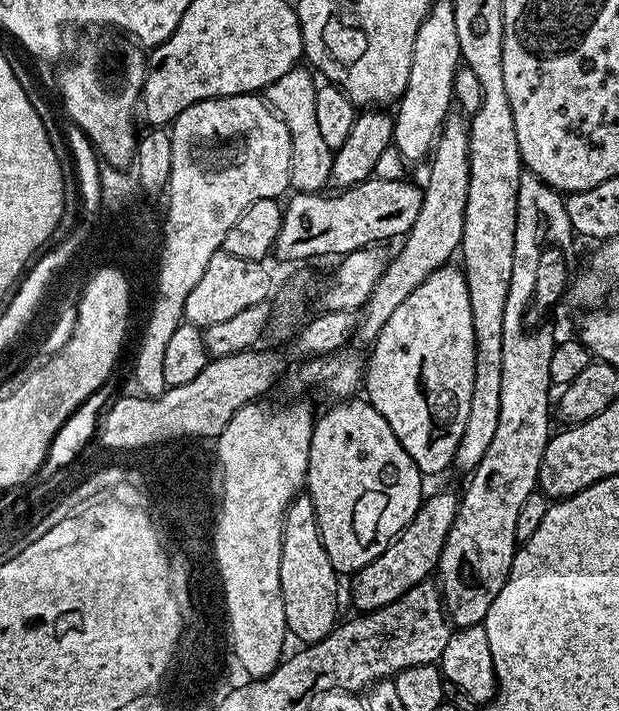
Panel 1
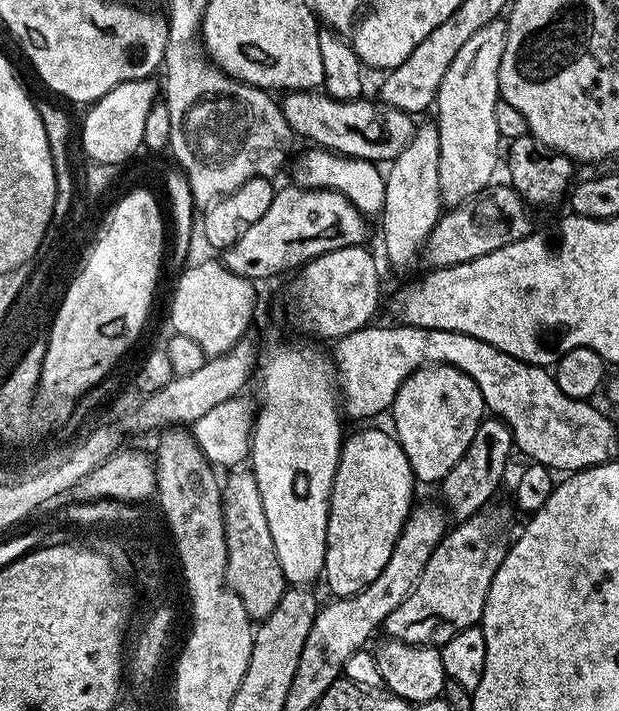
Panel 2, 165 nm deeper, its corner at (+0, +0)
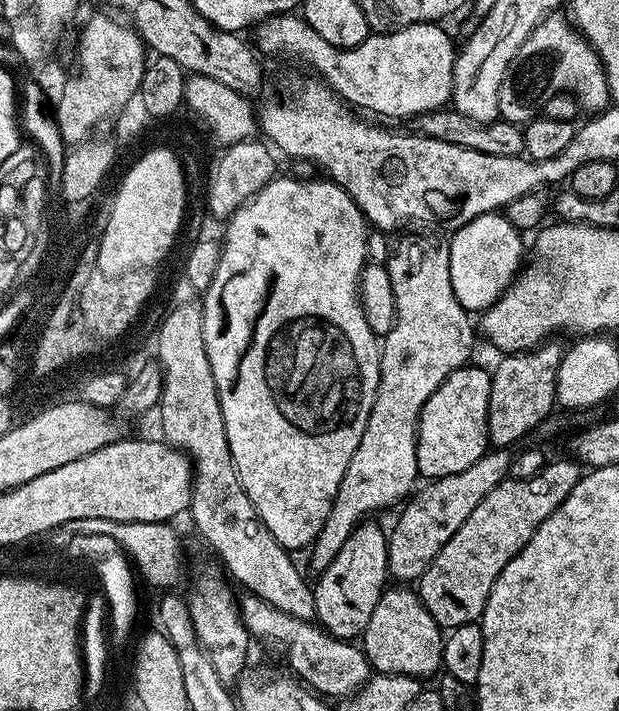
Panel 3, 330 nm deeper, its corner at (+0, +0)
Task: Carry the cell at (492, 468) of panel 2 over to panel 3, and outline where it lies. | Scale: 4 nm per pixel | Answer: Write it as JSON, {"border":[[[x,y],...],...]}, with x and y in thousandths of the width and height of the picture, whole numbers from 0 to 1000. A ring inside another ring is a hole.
{"border":[[[880,481],[851,495],[816,499],[814,508],[793,519],[788,616],[800,629],[827,630],[838,626],[838,619],[851,608],[864,605],[900,572],[898,533],[914,489],[913,485],[892,482]]]}

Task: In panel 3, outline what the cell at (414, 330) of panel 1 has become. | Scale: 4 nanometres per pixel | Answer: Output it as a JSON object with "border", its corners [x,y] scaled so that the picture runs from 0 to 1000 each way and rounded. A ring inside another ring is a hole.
{"border":[[[751,515],[727,525],[714,543],[695,554],[688,571],[682,571],[672,612],[672,637],[675,661],[687,677],[740,667],[753,661],[753,655],[766,655],[766,650],[772,650],[772,644],[790,634],[788,572],[795,525],[787,516],[763,516]]]}

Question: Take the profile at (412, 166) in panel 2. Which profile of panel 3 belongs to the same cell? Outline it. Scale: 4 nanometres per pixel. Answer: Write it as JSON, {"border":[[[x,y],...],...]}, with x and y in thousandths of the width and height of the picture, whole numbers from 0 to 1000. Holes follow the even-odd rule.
{"border":[[[666,332],[632,350],[624,376],[637,402],[640,451],[614,484],[611,554],[598,588],[591,588],[585,622],[565,639],[565,655],[559,655],[559,667],[546,678],[533,723],[501,767],[511,807],[523,805],[546,785],[546,774],[559,768],[559,757],[593,727],[593,720],[607,720],[625,709],[645,710],[674,685],[679,662],[672,612],[682,571],[688,571],[695,554],[714,543],[727,525],[758,511],[756,499],[763,495],[766,456],[756,451],[759,442],[733,414],[719,339]]]}

